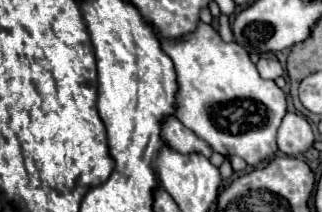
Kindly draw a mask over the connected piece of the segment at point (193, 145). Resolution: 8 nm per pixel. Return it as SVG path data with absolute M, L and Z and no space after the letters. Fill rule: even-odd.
M170 116L164 122L162 138L180 154L202 154L204 158L210 158L210 154L212 154L210 146L206 142L202 142L202 138L198 138L192 130L182 126L182 122L178 122L178 118L174 118L174 116Z

